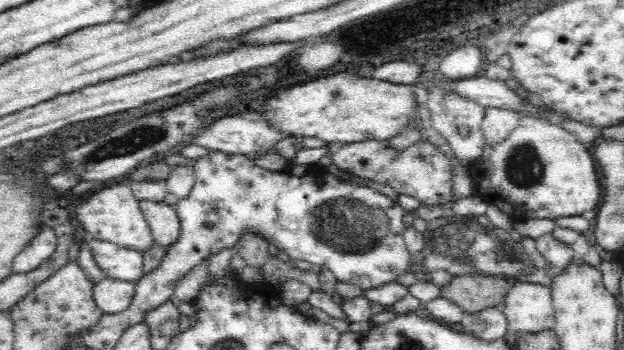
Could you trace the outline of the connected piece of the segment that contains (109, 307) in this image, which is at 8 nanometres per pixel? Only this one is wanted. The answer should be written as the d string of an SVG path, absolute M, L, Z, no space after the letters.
M103 277L94 284L93 298L105 314L123 312L133 300L136 283Z

